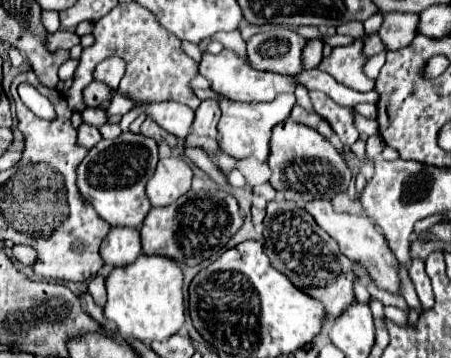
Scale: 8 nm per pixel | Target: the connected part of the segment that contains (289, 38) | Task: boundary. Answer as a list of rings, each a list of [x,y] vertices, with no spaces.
[[[286,26],[254,34],[248,40],[248,58],[252,68],[276,72],[276,74],[298,74],[302,64],[302,48],[306,38]]]

